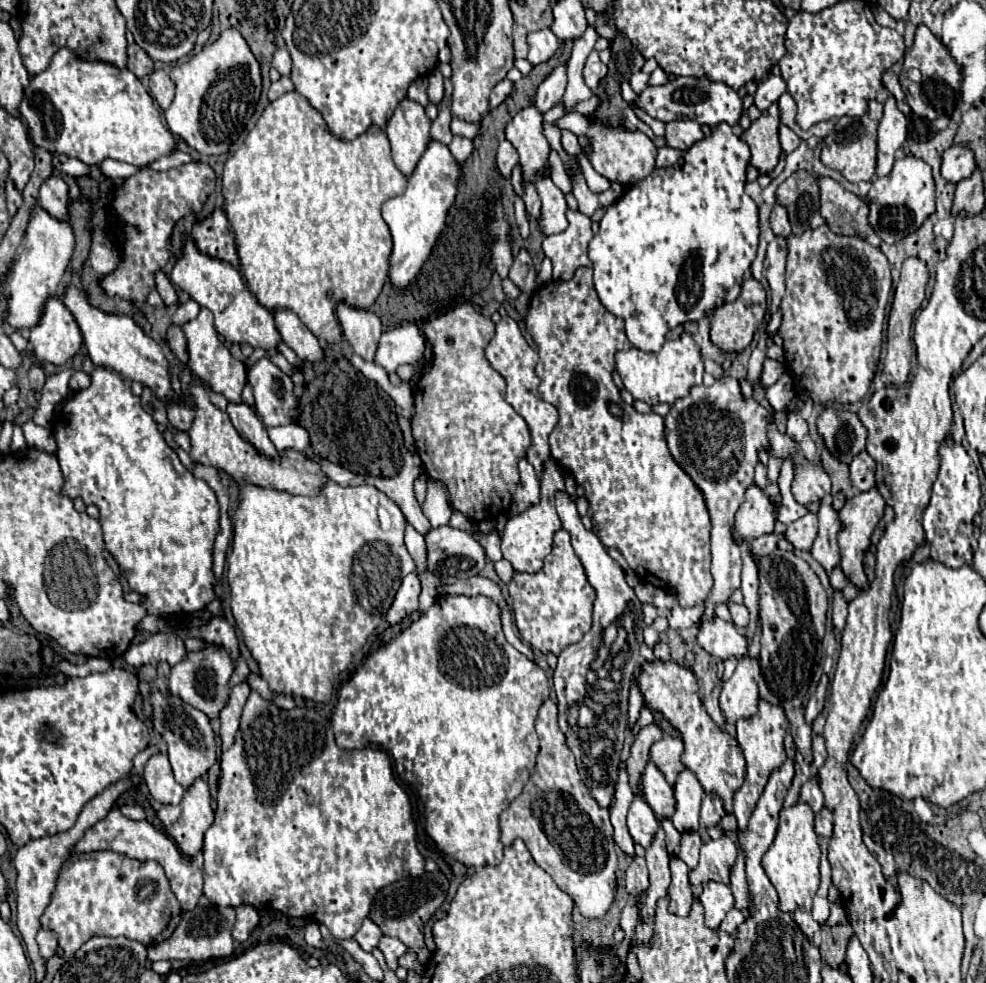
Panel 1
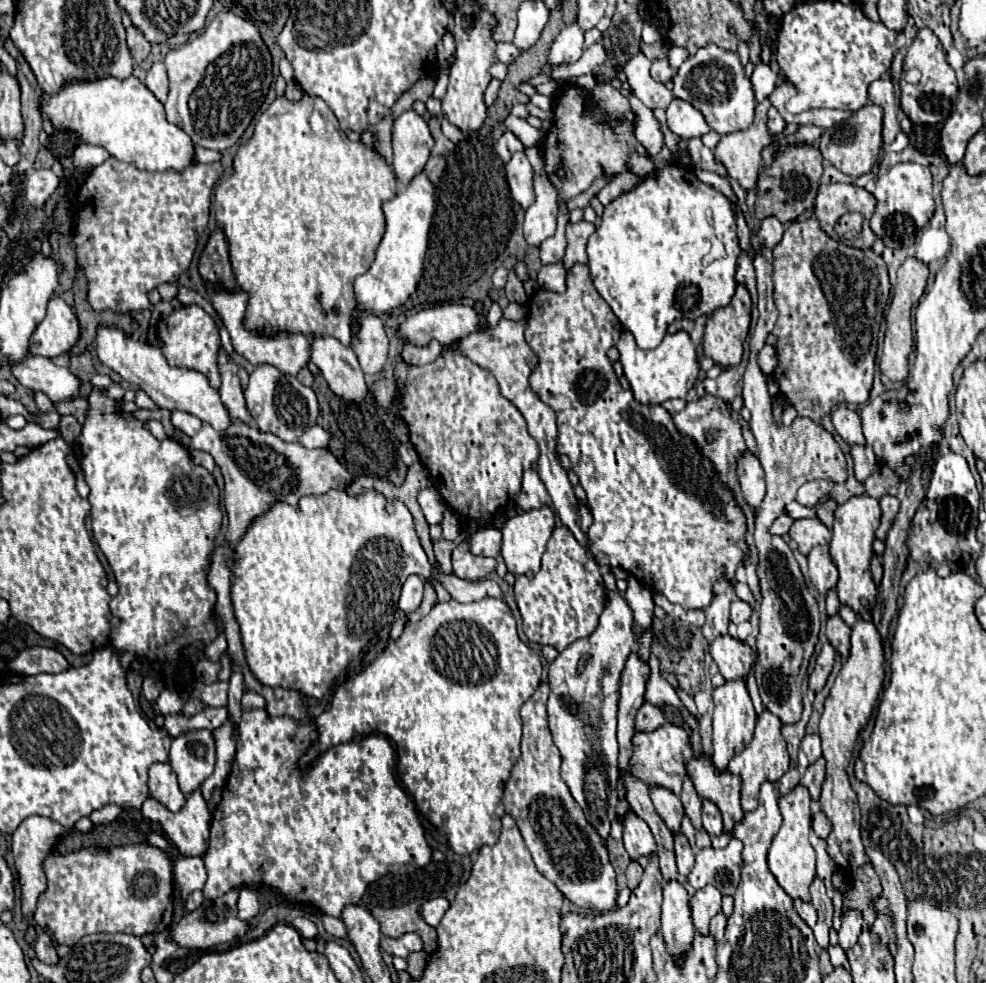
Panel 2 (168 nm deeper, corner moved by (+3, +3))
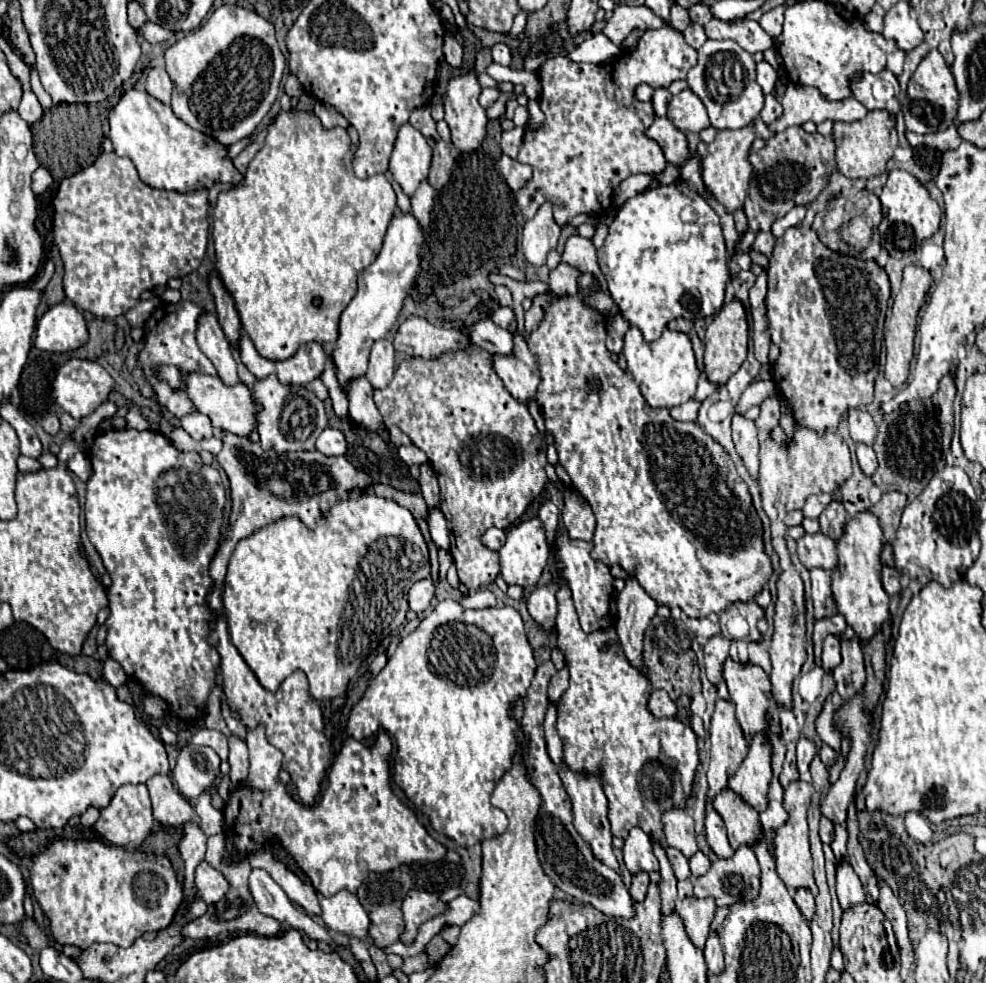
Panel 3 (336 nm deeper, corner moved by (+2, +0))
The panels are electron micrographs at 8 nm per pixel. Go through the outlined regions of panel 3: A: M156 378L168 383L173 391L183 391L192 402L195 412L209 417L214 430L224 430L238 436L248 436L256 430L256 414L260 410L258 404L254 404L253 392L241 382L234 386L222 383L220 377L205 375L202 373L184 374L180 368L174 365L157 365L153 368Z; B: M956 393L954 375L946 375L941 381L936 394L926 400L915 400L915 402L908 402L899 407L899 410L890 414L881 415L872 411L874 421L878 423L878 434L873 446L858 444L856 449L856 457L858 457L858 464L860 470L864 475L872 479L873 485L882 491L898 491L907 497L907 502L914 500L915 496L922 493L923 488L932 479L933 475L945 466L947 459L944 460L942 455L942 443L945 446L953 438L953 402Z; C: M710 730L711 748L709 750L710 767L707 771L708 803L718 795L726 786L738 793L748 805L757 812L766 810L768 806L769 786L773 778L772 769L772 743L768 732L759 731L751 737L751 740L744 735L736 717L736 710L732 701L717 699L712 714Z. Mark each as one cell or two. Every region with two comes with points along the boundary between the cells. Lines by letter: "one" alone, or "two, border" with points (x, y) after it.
A: one
B: two, border (873, 446), (878, 465), (871, 474), (871, 477)
C: two, border (749, 740), (745, 757), (728, 778), (727, 785)

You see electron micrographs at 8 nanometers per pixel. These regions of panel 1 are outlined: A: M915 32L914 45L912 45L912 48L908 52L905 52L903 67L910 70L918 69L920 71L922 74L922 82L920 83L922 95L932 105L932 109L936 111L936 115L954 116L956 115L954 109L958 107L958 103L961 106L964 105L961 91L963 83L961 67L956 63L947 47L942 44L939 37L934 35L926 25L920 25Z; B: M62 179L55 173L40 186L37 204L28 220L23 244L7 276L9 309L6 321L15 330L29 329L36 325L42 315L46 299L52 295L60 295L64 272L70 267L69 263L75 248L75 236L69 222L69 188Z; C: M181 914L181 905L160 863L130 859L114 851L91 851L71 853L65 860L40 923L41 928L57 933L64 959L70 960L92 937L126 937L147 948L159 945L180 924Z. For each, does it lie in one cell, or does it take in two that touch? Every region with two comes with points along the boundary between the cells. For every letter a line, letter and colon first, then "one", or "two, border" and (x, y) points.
A: one
B: two, border (37, 204), (53, 216), (68, 220)
C: one

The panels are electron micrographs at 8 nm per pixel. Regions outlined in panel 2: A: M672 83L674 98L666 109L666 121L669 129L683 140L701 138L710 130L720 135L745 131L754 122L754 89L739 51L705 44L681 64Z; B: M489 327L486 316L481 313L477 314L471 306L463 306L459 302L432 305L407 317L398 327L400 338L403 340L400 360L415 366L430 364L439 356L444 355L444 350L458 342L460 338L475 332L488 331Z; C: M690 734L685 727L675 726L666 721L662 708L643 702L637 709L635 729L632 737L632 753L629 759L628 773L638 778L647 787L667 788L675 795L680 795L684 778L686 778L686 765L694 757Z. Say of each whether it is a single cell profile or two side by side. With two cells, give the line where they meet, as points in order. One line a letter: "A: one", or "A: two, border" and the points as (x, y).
A: two, border (674, 98), (685, 99), (696, 107), (712, 129)
B: two, border (403, 343), (410, 341), (415, 344), (426, 344), (434, 338), (446, 348)
C: two, border (665, 720), (661, 726), (655, 729), (648, 731), (635, 729)

